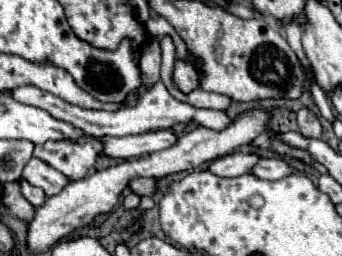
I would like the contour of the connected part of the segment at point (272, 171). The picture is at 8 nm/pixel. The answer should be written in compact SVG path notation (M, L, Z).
M273 157L273 159L261 159L253 173L259 177L259 179L269 179L269 181L275 181L275 179L281 179L281 177L287 177L291 175L295 169L281 157Z

